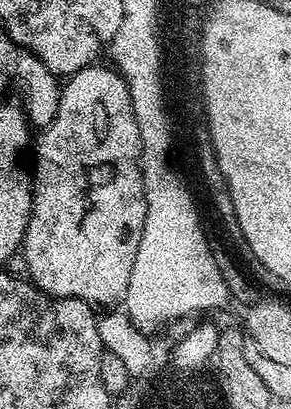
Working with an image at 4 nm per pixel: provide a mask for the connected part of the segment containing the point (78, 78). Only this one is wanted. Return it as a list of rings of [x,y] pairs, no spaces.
[[[102,65],[86,66],[65,79],[58,115],[33,143],[34,212],[22,237],[20,254],[26,257],[25,273],[30,281],[50,297],[79,298],[95,308],[114,308],[128,292],[132,264],[136,264],[136,248],[140,248],[140,236],[144,232],[146,201],[139,115],[134,113],[128,84],[121,74],[109,65]]]

